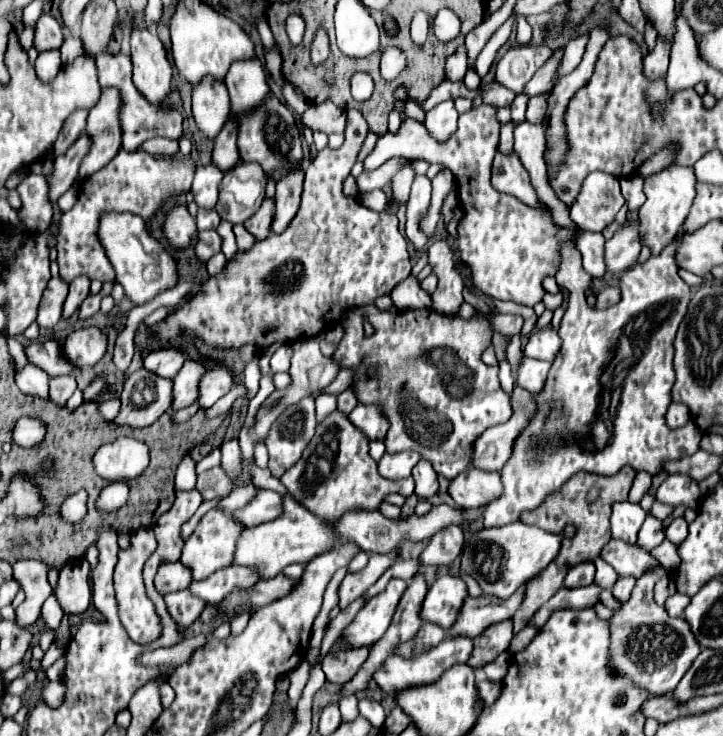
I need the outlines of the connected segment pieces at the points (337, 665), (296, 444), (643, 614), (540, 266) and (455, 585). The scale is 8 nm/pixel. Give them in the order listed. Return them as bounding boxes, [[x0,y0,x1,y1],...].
[[322,640,370,684],[266,398,314,478],[608,566,700,696],[364,103,572,306],[422,576,468,630]]

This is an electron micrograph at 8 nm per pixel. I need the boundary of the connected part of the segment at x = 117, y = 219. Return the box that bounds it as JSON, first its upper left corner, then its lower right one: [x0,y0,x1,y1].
[100,214,178,306]

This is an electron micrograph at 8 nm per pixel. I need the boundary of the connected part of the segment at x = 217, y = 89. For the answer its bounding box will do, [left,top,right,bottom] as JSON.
[192,78,230,140]

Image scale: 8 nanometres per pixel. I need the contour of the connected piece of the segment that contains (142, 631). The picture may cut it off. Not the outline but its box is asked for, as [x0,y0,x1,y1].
[113,528,160,642]

